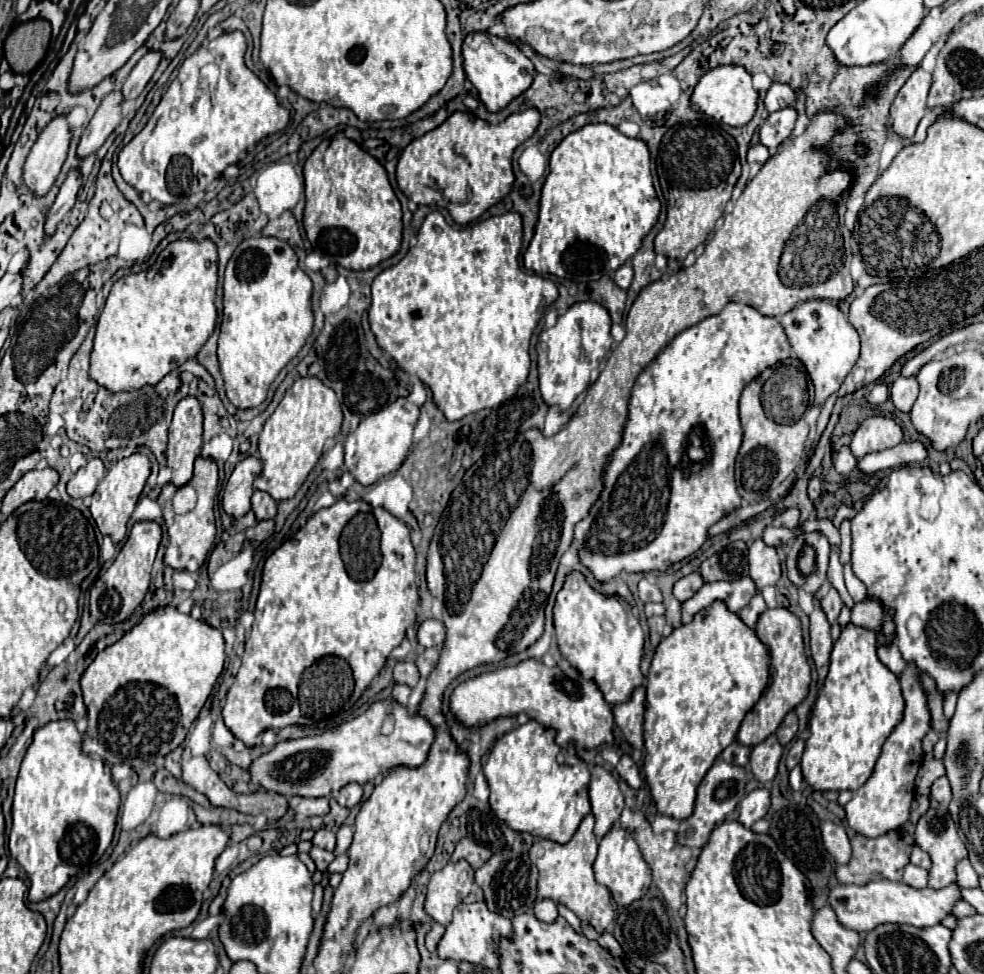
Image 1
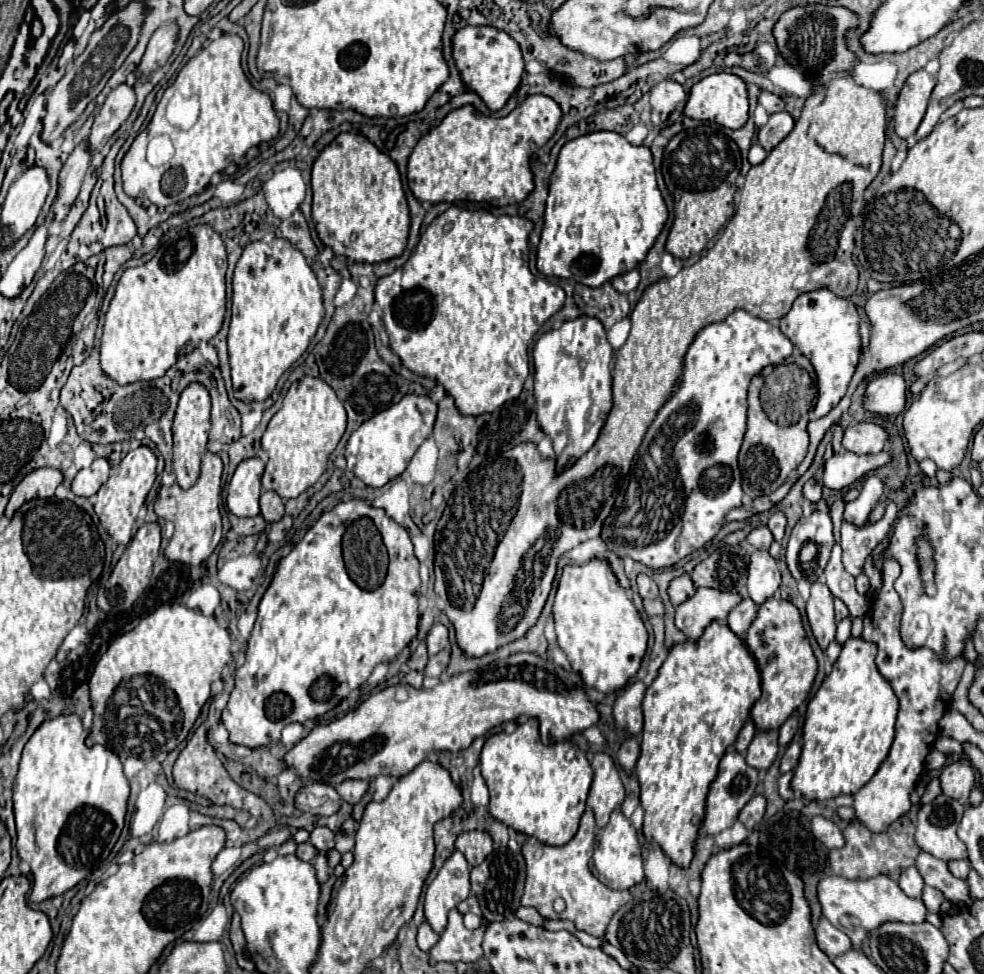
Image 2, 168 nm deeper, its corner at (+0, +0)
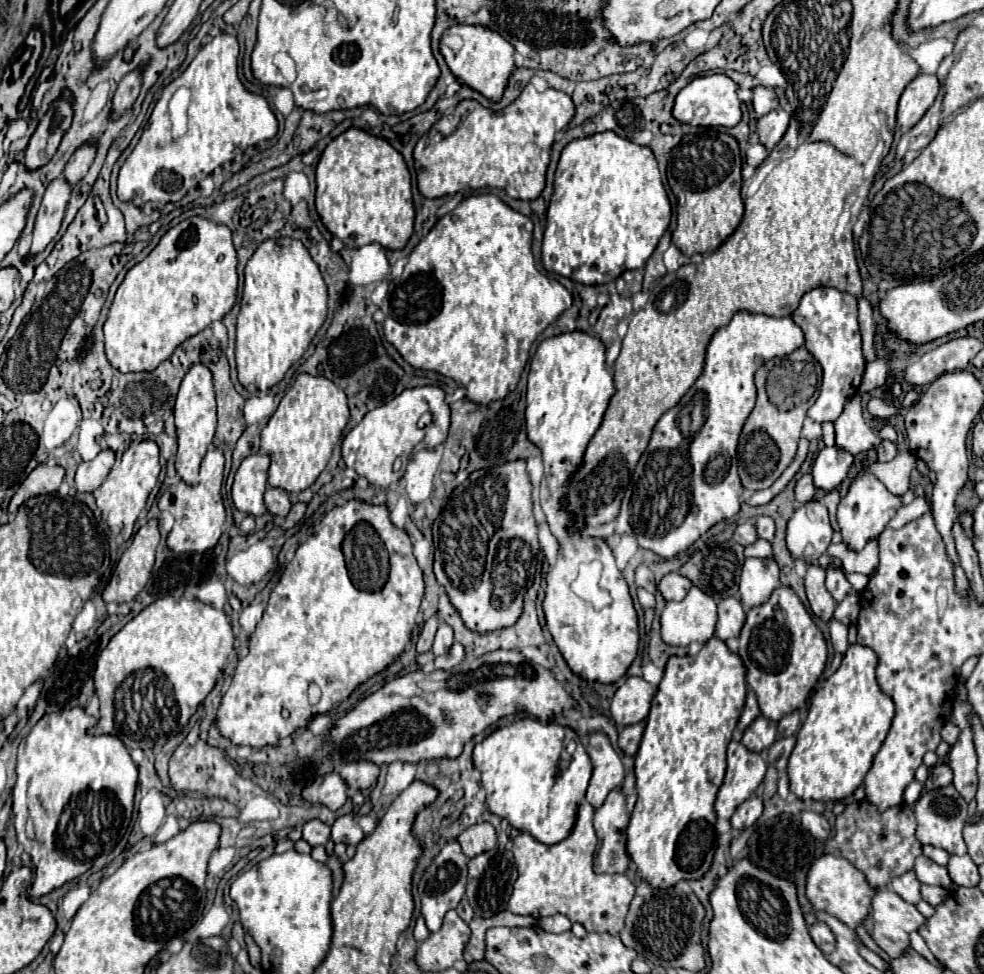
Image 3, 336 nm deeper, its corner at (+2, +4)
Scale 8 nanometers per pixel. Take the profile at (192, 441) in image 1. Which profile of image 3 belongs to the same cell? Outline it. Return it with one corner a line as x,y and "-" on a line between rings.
196,363
190,367
186,377
182,379
178,397
176,397
176,429
178,429
178,453
176,453
176,471
184,483
196,485
198,483
198,469
206,455
208,445
216,433
216,397
214,397
214,383
212,373
204,363

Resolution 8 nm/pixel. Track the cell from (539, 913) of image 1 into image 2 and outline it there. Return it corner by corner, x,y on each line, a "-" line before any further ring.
519,907
516,910
516,916
520,917
522,921
528,921
528,923
532,923
532,925
544,925
544,919
542,919
542,915
534,909
534,907

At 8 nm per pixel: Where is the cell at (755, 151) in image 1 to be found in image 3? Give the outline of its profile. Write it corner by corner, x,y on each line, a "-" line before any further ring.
758,143
758,145
754,145
754,147
746,153
746,163
748,163
748,165
752,165
752,167
758,167
766,157
768,157
766,147

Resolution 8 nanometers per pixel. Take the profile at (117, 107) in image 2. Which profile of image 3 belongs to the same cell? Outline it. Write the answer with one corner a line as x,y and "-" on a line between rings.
84,145
84,147
76,149
76,153
70,157
70,161
66,163
64,173
62,173
66,183
76,185
86,175
86,171
88,171
92,159
94,159
94,153
96,153
94,145

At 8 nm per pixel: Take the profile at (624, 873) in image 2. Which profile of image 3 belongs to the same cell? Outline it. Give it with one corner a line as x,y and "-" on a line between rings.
612,789
606,801
594,813
594,829
600,839
594,859
596,873
626,873
628,855
622,829
628,825
630,813
626,809
626,797
622,789

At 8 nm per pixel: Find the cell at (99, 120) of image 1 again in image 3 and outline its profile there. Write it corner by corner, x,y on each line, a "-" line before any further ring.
54,179
48,185
42,205
36,215
36,223
34,223
34,231
32,231
32,245
30,245
28,255
24,257
26,261
32,259
34,255
38,255
40,251
44,251
46,245
56,237
62,217
64,217
64,207
70,199
70,191
72,191
72,187
68,187
68,183
64,183
64,179

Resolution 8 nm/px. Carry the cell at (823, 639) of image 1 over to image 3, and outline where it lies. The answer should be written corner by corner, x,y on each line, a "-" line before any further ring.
810,565
806,579
804,579
804,585
806,585
806,595
808,595
808,601
810,601
814,615
828,621
836,609
836,601
828,593
824,579
826,579
826,571
818,565

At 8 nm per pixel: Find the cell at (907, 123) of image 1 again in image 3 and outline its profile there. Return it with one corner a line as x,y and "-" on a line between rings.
918,75
902,93
898,103
898,125
902,129
912,129
924,113
932,107
938,95
938,79
936,75

